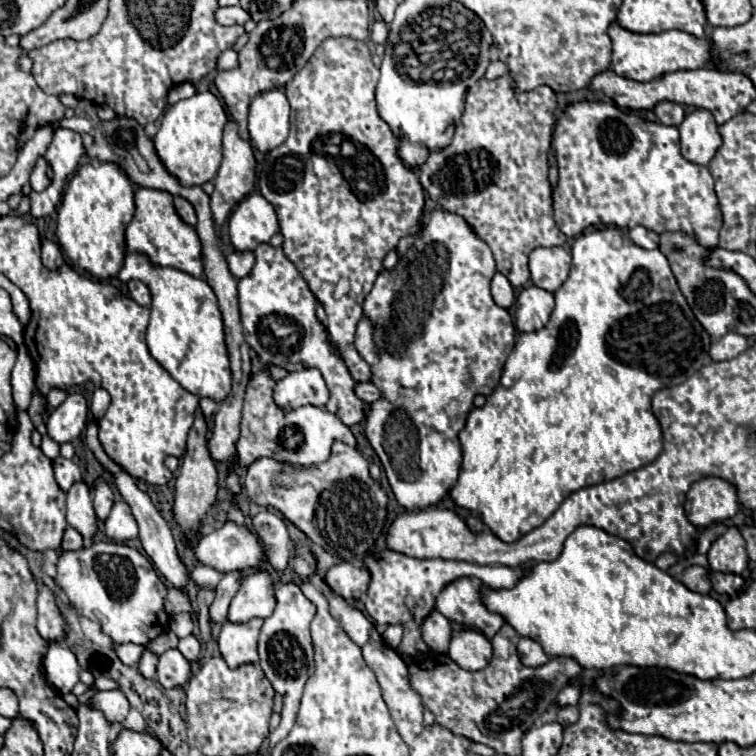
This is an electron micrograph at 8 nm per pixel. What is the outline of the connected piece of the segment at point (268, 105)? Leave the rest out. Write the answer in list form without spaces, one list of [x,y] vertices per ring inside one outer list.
[[[266,91],[260,93],[248,113],[248,131],[250,143],[254,149],[268,153],[280,147],[290,129],[290,105],[284,91]]]

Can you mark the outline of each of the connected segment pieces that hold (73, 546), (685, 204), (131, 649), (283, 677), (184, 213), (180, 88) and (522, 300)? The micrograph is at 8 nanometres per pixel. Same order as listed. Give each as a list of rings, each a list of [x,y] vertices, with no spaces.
[[[66,527],[64,531],[64,537],[62,537],[62,549],[64,551],[76,551],[82,547],[82,535],[72,529],[72,527]]]
[[[580,101],[568,105],[558,117],[552,143],[560,169],[560,181],[554,189],[554,219],[568,239],[580,235],[590,225],[616,225],[620,229],[644,225],[656,233],[686,231],[704,247],[718,245],[722,213],[716,201],[714,179],[706,167],[690,163],[680,155],[680,135],[676,127],[650,123],[612,103]]]
[[[116,645],[114,649],[116,649],[116,655],[120,657],[120,661],[122,661],[124,665],[136,667],[136,663],[138,663],[140,653],[142,653],[144,647],[140,647],[140,645]]]
[[[284,583],[276,589],[276,609],[274,613],[264,621],[260,629],[260,639],[258,639],[258,653],[260,653],[260,667],[268,681],[272,683],[274,691],[282,695],[282,721],[276,727],[274,733],[270,733],[270,747],[274,747],[278,741],[282,741],[294,721],[296,713],[300,707],[300,697],[304,693],[304,685],[308,677],[312,677],[316,669],[314,661],[314,649],[312,649],[312,637],[310,637],[310,623],[312,617],[316,615],[316,605],[312,605],[304,593],[300,591],[298,585],[294,583]]]
[[[174,197],[174,207],[176,207],[176,213],[180,215],[180,219],[182,219],[184,223],[188,223],[190,227],[196,225],[196,213],[194,213],[194,207],[192,207],[186,199]]]
[[[182,83],[182,85],[176,85],[170,93],[168,93],[168,105],[174,105],[176,101],[182,101],[182,99],[188,99],[196,93],[196,87],[192,83]]]
[[[528,285],[520,291],[514,307],[516,307],[516,313],[514,313],[516,329],[524,333],[532,333],[536,329],[542,329],[548,323],[550,311],[554,307],[554,297],[552,293],[536,285]]]

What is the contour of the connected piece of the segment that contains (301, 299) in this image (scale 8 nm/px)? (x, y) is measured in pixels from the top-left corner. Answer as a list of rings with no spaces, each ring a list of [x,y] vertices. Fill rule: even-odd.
[[[260,245],[254,251],[255,265],[252,275],[246,275],[244,279],[238,281],[238,303],[240,303],[240,317],[242,317],[242,327],[244,327],[244,339],[248,345],[256,351],[258,359],[264,365],[280,365],[286,367],[288,371],[300,371],[306,367],[318,367],[324,375],[324,381],[330,389],[330,401],[326,409],[334,413],[338,419],[342,419],[344,425],[356,425],[364,419],[364,403],[354,395],[354,379],[348,373],[348,367],[344,361],[336,355],[334,347],[328,341],[328,335],[324,331],[324,325],[318,323],[316,319],[316,297],[308,289],[306,281],[302,275],[296,271],[296,267],[288,261],[288,257],[282,253],[282,247],[272,247],[272,245]]]

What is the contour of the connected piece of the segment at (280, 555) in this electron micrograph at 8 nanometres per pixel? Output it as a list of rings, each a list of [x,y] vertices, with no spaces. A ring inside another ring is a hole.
[[[262,509],[254,519],[252,519],[252,529],[254,533],[264,541],[268,547],[268,559],[270,565],[280,573],[288,567],[290,555],[294,544],[290,541],[288,529],[284,519],[268,509]]]

